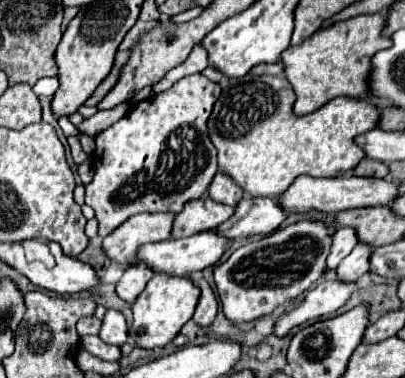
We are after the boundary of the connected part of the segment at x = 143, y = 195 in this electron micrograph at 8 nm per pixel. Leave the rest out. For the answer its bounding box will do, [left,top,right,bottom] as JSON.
[85,74,221,238]

